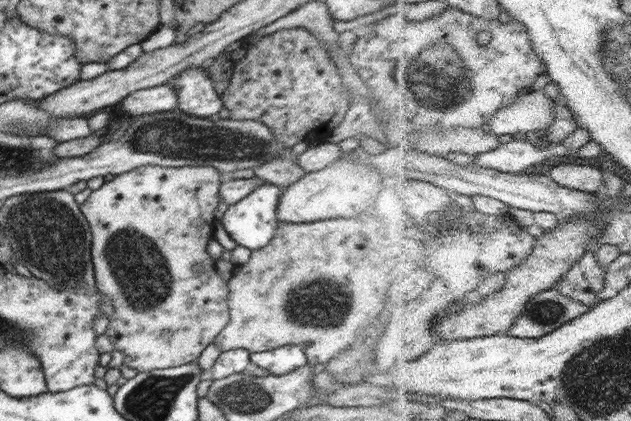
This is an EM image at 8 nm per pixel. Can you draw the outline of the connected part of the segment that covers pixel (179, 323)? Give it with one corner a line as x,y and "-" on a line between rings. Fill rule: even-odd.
146,164
124,172
124,174
115,175
114,179
105,182
100,188
92,191
88,199
79,205
92,234
91,256
94,264
96,288
111,301
112,311
108,315
111,321
105,334
110,337
115,350
124,353
123,364
137,370
138,373
176,368
197,361
206,346
214,342
219,332
229,321
228,296
230,296
230,289
228,289
228,282
223,280
222,275
216,269
216,262
207,253
209,240
213,239
213,224
216,220
215,210
220,203
219,188
224,179
225,177
212,166
179,166
178,168
172,168
171,166

